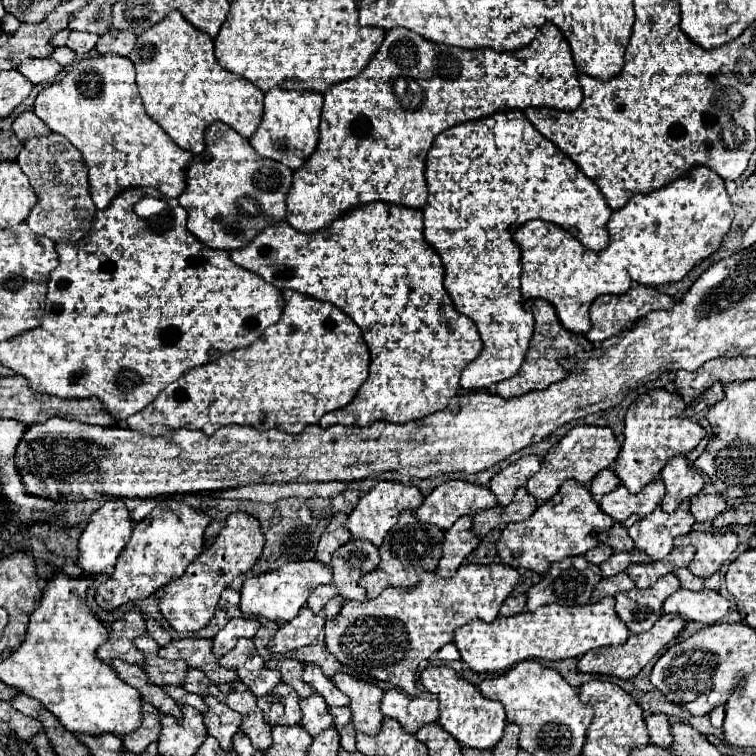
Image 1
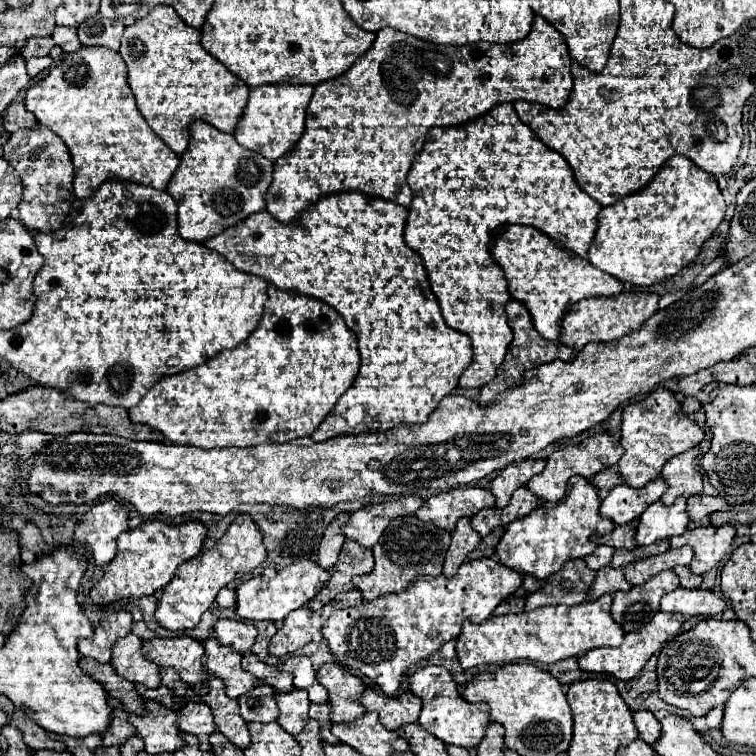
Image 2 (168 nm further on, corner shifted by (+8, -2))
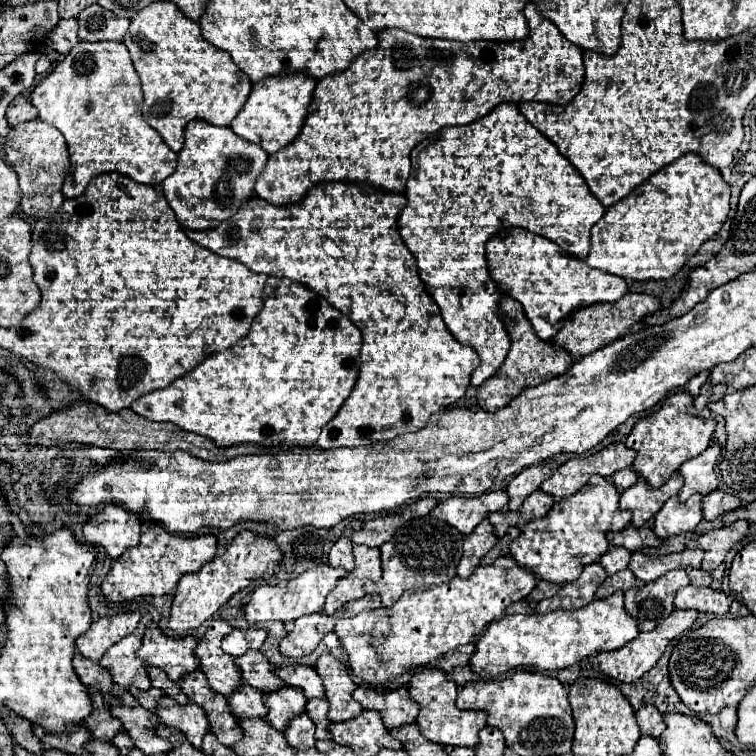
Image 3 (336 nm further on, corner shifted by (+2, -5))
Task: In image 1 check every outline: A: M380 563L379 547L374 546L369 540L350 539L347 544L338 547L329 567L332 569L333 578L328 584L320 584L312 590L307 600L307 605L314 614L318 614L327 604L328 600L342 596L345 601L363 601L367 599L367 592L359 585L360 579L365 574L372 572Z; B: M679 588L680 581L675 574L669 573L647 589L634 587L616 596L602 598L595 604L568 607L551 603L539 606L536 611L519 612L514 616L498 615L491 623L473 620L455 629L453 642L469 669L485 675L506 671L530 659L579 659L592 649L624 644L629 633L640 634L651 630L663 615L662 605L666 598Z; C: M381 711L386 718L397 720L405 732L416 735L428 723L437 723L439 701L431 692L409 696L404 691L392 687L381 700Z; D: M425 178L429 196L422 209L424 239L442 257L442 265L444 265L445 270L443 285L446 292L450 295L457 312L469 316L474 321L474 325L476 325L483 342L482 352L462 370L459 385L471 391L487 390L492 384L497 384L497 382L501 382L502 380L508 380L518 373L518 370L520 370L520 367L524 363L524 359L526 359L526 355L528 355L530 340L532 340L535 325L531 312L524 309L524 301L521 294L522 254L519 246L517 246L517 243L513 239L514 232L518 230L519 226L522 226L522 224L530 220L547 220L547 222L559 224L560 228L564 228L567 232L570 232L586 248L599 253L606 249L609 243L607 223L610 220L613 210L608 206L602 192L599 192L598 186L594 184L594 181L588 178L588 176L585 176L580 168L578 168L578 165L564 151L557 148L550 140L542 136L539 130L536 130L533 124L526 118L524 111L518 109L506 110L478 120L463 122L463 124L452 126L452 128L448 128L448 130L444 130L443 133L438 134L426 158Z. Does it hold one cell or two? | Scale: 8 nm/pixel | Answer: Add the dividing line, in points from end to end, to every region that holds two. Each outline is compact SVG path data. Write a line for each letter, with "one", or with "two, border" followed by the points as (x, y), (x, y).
A: one
B: two, border (614, 597), (615, 613), (629, 632)
C: one
D: one

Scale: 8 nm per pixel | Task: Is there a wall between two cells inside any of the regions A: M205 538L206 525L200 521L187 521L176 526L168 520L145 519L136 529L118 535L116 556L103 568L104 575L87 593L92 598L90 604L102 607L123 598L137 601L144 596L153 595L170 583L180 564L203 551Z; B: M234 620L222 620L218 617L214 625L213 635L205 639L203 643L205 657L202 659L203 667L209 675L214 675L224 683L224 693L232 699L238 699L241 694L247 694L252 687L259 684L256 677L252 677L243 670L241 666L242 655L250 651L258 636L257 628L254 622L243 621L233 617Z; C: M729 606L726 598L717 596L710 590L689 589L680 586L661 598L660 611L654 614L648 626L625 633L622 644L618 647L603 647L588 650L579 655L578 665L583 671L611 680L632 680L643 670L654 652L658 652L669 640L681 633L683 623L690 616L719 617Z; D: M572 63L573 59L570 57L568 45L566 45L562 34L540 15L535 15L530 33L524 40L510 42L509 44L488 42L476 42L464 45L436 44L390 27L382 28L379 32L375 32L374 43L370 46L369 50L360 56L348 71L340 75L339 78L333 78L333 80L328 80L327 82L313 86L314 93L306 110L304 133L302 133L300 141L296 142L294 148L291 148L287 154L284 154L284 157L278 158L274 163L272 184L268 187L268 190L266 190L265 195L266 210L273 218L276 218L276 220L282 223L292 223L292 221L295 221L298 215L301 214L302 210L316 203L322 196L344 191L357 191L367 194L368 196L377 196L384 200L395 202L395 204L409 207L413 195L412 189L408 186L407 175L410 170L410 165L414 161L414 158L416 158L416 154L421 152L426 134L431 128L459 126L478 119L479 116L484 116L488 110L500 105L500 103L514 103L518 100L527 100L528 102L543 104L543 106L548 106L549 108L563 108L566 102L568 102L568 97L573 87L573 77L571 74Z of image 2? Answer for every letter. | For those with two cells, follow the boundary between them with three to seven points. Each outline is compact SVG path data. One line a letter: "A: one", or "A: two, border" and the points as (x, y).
A: one
B: two, border (213, 635), (219, 643), (229, 646), (241, 655)
C: two, border (660, 611), (676, 612), (686, 617)
D: one

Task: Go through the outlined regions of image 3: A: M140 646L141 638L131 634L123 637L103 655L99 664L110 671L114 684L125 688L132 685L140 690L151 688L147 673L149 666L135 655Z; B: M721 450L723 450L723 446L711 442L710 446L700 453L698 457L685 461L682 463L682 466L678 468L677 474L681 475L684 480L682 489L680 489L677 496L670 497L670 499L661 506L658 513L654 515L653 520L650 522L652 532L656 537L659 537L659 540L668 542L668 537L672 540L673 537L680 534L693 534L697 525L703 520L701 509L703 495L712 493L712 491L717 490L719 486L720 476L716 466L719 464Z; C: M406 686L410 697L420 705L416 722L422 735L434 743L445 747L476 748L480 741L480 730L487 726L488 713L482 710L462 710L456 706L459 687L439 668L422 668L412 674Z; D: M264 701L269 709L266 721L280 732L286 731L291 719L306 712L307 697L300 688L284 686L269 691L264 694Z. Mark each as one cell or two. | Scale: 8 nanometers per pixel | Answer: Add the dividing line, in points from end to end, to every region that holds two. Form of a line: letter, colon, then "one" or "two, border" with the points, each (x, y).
A: one
B: two, border (677, 496), (681, 502), (684, 502), (694, 493), (702, 496)
C: one
D: one

